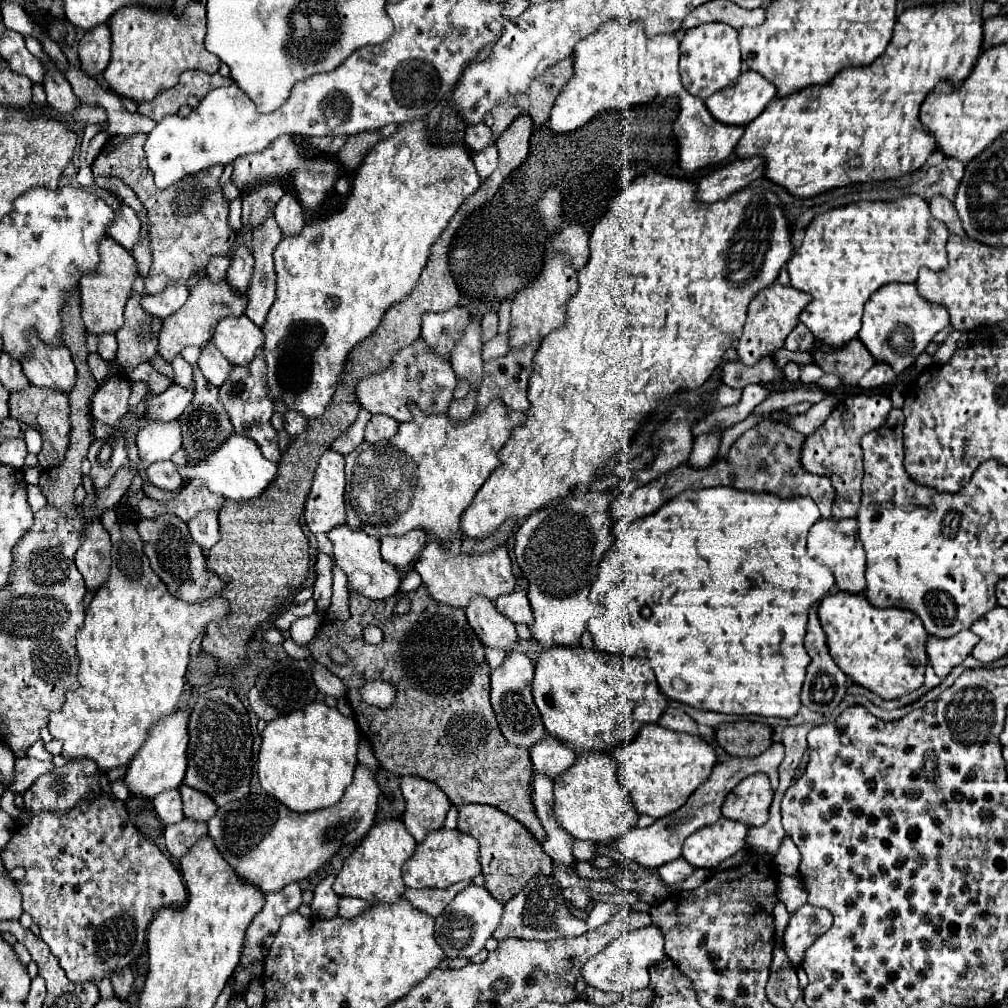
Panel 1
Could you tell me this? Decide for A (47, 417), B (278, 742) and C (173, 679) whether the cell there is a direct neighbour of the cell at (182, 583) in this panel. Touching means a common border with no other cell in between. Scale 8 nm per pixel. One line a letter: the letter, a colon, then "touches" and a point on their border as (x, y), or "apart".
A: apart
B: apart
C: touches (160, 577)

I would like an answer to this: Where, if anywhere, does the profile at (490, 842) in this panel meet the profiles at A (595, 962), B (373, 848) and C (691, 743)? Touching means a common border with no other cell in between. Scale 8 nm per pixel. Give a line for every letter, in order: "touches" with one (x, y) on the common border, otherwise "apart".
A: apart
B: apart
C: apart

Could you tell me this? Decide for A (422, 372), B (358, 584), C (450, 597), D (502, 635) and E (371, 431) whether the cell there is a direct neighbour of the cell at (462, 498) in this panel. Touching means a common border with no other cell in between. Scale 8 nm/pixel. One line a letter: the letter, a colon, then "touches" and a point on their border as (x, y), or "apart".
A: touches (420, 409)
B: touches (362, 530)
C: touches (439, 540)
D: apart
E: touches (395, 432)

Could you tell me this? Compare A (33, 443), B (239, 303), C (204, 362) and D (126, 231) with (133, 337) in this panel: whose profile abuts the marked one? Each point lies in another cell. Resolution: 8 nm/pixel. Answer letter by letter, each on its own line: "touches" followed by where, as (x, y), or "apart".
A: apart
B: touches (158, 336)
C: apart
D: apart

